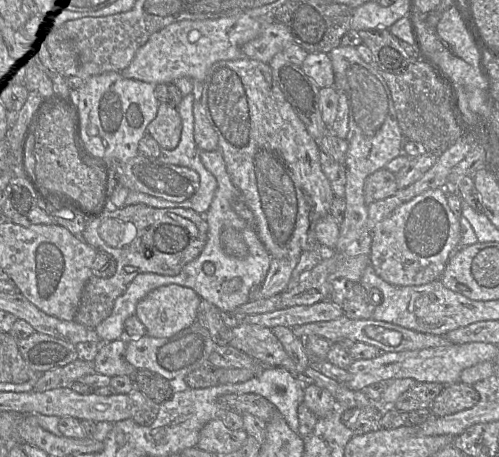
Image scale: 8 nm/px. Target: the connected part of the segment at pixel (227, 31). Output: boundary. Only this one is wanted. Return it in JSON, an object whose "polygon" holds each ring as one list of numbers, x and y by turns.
{"polygon":[[233,16,219,19,185,20,173,23,150,36,148,41,139,48,133,60,121,74,128,79,139,80,153,85,171,84,182,77,193,80,194,96,194,140,202,151,219,149,218,136,205,116,201,103,202,81,208,70,218,61,236,60,245,57,242,47,257,38,263,28,275,21,272,16,253,18,250,16]]}

